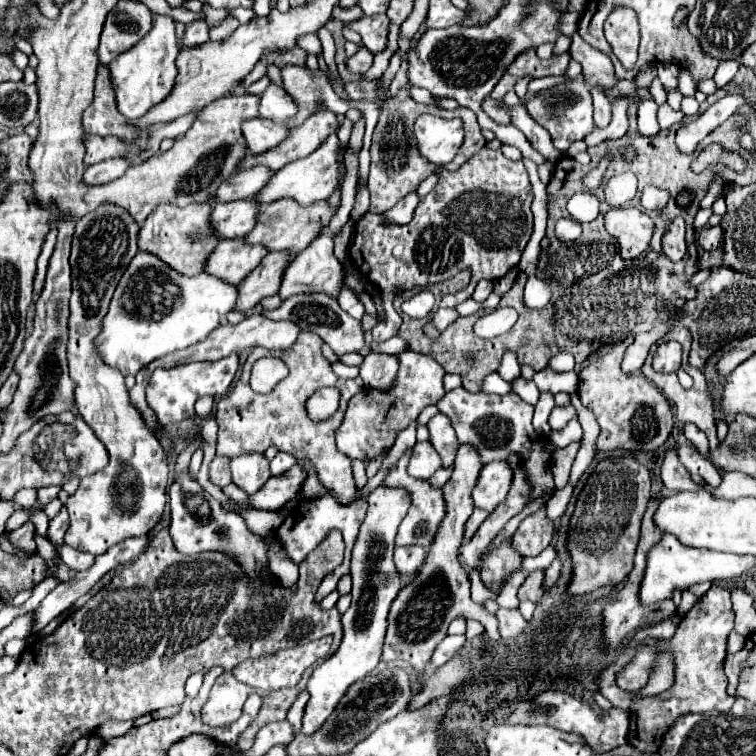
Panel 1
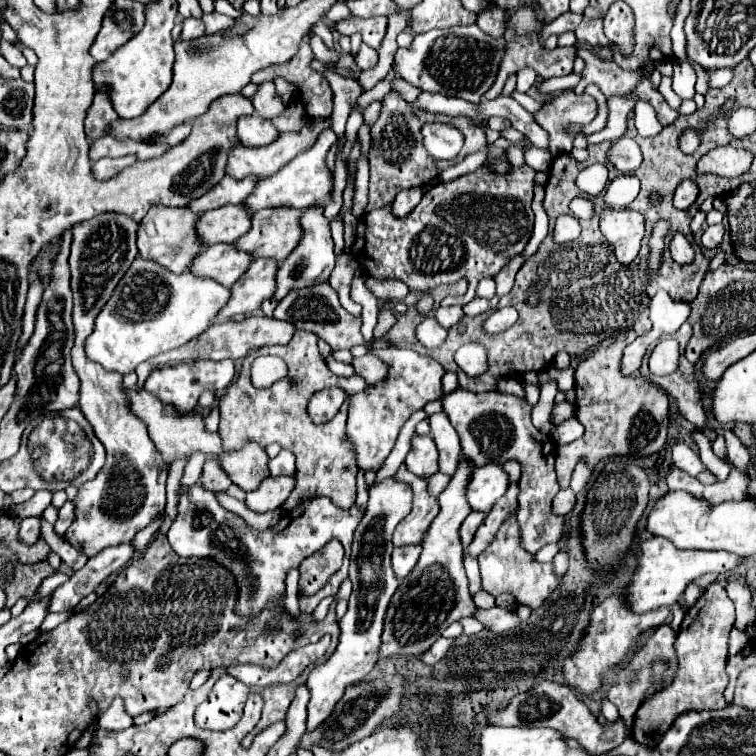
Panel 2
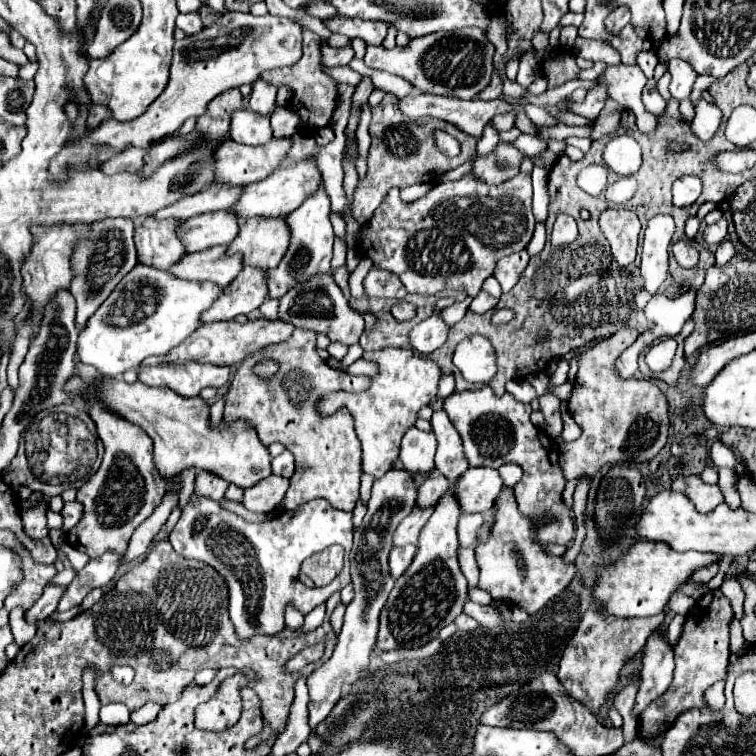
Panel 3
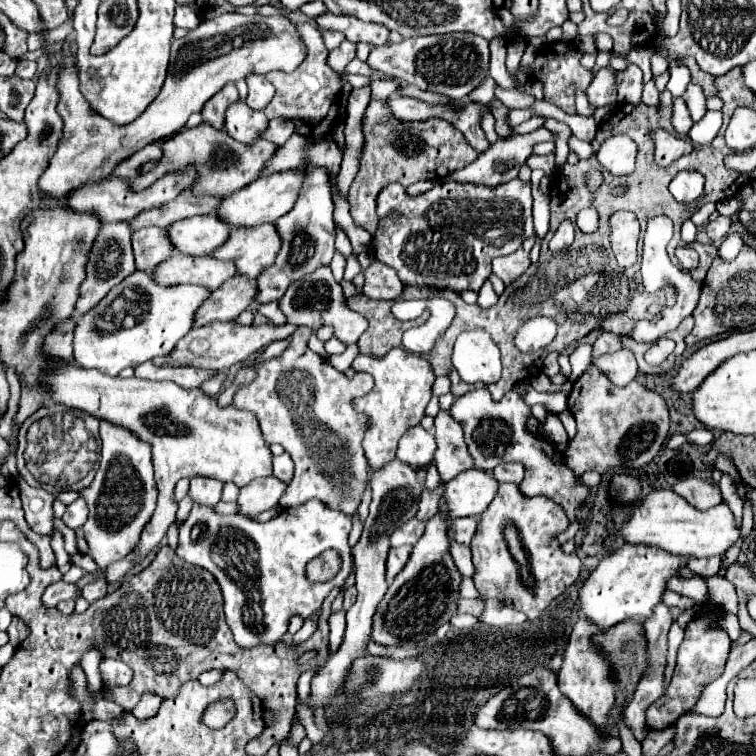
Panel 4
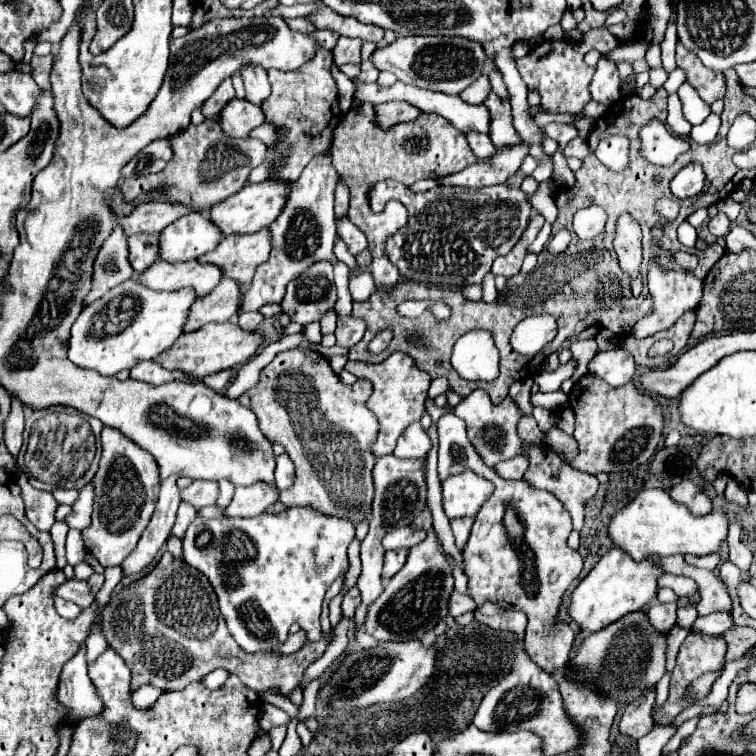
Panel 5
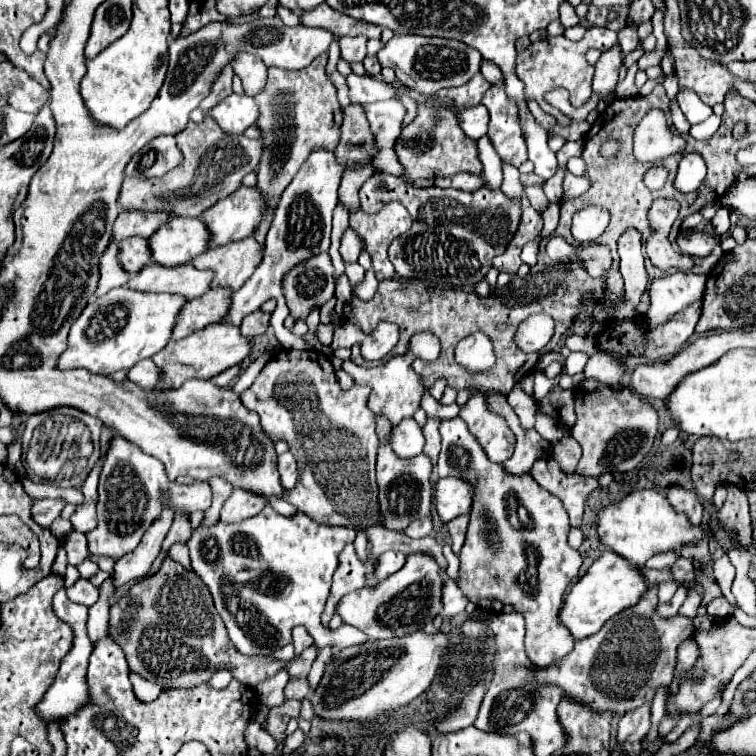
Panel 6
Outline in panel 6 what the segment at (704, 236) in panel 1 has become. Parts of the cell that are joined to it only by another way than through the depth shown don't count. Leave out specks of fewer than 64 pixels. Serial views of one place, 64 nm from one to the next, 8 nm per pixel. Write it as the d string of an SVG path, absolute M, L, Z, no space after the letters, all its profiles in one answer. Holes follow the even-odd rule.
M720 208L718 212L716 212L716 216L712 218L712 228L714 228L714 234L718 234L718 236L724 236L728 230L730 230L730 212L728 212L728 208Z

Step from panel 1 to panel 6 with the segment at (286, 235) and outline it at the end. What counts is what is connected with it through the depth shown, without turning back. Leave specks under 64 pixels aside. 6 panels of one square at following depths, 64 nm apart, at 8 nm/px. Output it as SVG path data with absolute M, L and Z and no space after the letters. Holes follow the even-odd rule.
M244 238L240 242L228 242L222 246L210 246L206 254L192 260L198 268L212 268L216 272L214 286L230 286L238 290L262 262L264 244L256 238Z

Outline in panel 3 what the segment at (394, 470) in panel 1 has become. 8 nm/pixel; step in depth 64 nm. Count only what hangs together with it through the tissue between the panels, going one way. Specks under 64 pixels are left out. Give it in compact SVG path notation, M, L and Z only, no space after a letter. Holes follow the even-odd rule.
M434 506L428 508L416 508L410 516L406 516L396 532L394 532L394 546L406 546L406 544L418 544L418 534L424 528L424 524L428 522L428 518L432 516Z

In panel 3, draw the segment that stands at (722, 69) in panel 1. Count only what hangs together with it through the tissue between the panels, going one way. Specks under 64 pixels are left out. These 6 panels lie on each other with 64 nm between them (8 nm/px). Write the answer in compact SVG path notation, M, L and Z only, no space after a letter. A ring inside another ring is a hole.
M709 74L699 75L698 80L696 80L696 84L694 84L694 92L692 92L692 100L694 100L694 104L696 104L696 98L700 96L700 92L702 92L702 90L708 90L714 82L720 79L721 78L716 78Z

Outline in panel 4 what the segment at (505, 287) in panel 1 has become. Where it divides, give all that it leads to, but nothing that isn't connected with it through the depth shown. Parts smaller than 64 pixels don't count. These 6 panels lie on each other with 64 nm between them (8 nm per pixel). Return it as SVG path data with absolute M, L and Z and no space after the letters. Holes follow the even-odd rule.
M534 236L528 238L520 250L516 250L510 256L504 258L494 258L492 262L492 272L506 284L510 286L512 282L516 282L530 266L530 248L534 244Z

